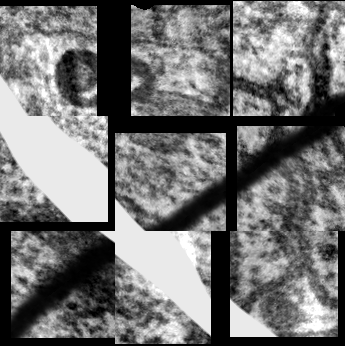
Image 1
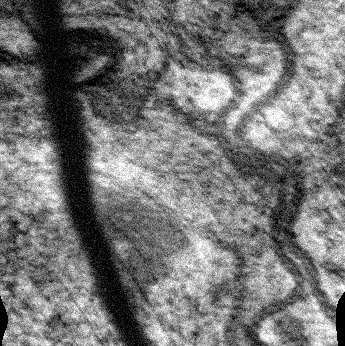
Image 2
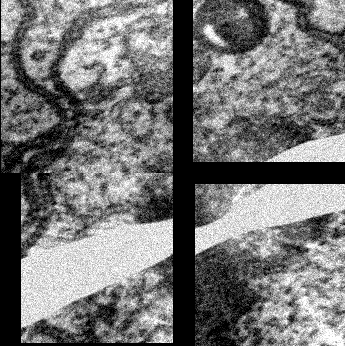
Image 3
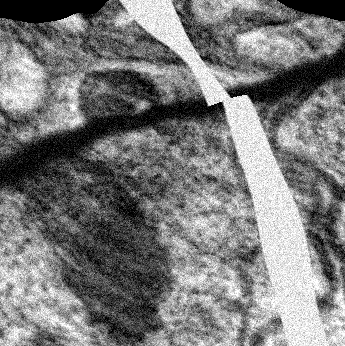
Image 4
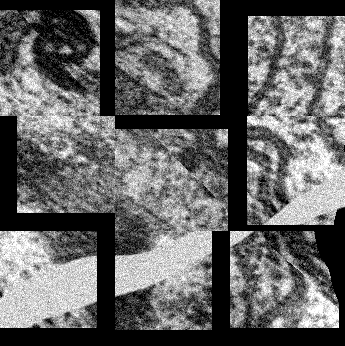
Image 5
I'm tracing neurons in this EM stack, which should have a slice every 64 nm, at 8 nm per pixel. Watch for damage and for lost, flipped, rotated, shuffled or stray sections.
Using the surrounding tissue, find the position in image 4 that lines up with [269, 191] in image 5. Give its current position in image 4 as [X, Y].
[317, 224]

